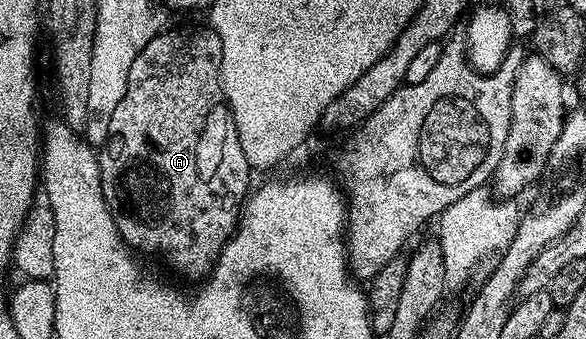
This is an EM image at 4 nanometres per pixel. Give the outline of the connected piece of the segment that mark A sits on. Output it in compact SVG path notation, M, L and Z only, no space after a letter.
M170 27L168 30L162 30L147 42L146 46L142 48L142 52L131 64L126 94L119 102L119 106L114 107L109 137L99 152L99 159L103 165L103 176L111 185L111 196L115 201L116 211L113 213L113 221L125 243L138 253L140 253L139 251L154 252L155 255L162 256L179 275L186 276L189 280L198 280L198 282L204 281L217 267L217 259L220 258L221 251L237 231L241 213L251 192L251 187L249 188L251 169L243 154L243 146L239 142L239 134L233 121L233 112L229 108L228 100L225 99L225 89L221 87L223 42L219 42L219 34L215 34L212 27L204 27L173 29Z

